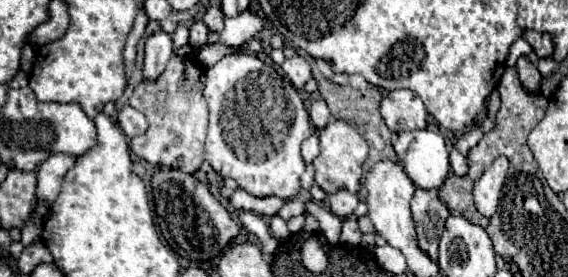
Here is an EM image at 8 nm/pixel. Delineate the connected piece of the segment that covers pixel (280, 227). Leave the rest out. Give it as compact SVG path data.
M274 214L274 216L270 218L270 230L272 230L274 238L278 238L278 240L286 240L286 238L290 236L290 232L288 232L288 228L286 228L286 222L284 222L278 214Z

